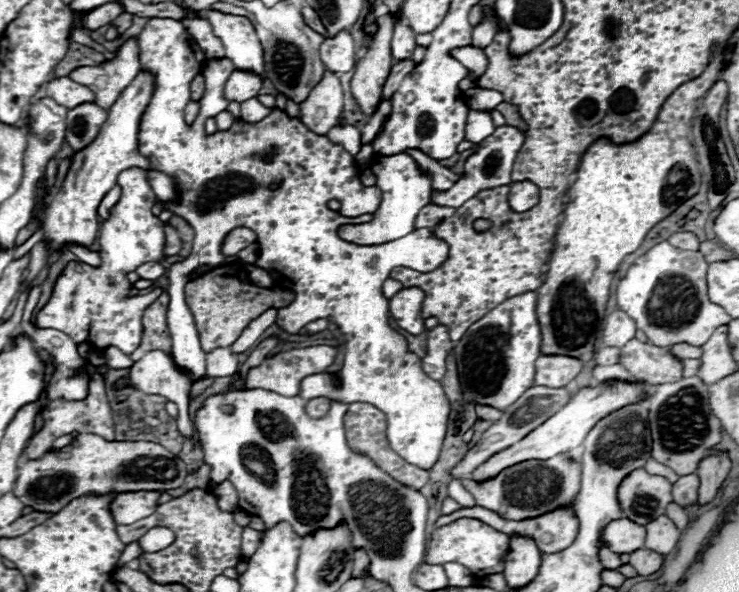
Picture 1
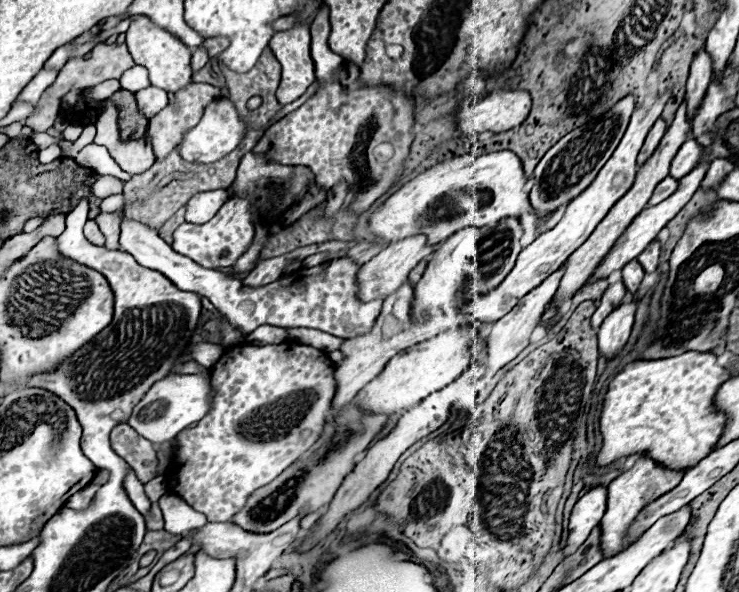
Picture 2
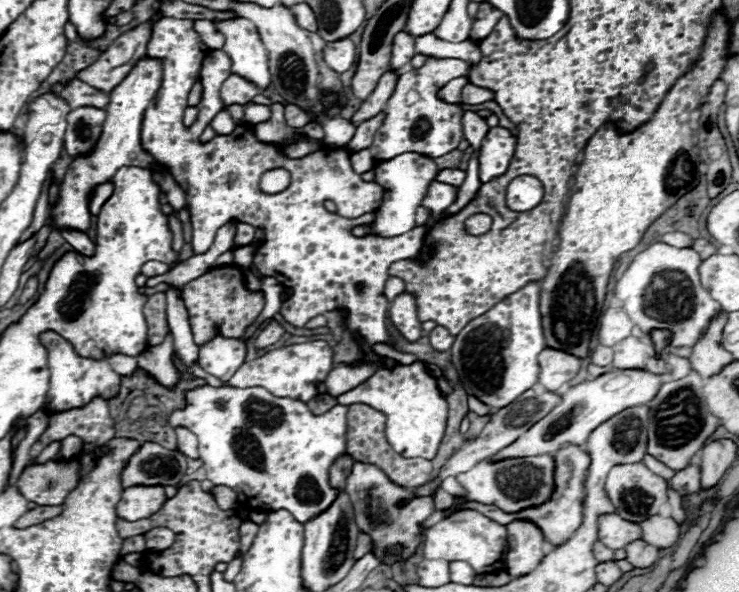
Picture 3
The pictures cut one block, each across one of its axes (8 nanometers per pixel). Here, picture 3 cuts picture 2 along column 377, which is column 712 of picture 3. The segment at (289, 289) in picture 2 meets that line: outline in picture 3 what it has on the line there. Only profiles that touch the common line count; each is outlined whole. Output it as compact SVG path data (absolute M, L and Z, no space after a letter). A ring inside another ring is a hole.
M656 242L632 260L618 280L614 294L622 302L624 312L628 312L642 332L648 334L656 328L670 330L670 346L694 346L708 330L710 320L722 310L700 284L700 264L702 258L692 248L674 248Z

